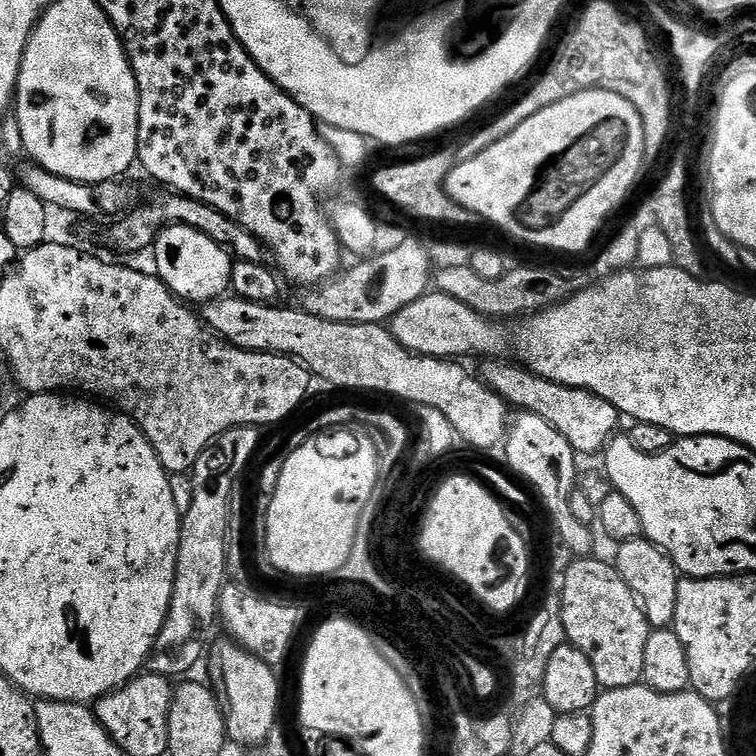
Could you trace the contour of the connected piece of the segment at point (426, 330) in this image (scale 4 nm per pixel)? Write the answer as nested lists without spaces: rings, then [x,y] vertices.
[[[426,294],[418,302],[406,306],[399,314],[392,317],[390,331],[400,345],[420,356],[439,356],[441,358],[464,358],[460,356],[480,356],[479,358],[496,358],[501,355],[500,347],[504,344],[503,323],[486,316],[479,316],[470,306],[458,302],[449,296]]]

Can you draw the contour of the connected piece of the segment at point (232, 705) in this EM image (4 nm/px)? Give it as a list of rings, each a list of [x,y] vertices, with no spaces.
[[[223,639],[211,645],[206,665],[212,675],[211,687],[218,693],[220,708],[224,711],[227,739],[236,744],[263,745],[277,727],[276,711],[280,708],[280,684],[272,673],[275,672],[273,665],[264,664],[257,656],[251,656],[231,639]]]

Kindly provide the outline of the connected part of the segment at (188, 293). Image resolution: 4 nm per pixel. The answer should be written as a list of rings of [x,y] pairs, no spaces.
[[[172,224],[161,229],[150,249],[150,255],[156,263],[155,275],[181,301],[203,306],[210,300],[220,299],[229,291],[234,263],[232,257],[226,254],[226,250],[222,250],[222,246],[218,246],[218,242],[206,238],[206,234],[198,234],[198,230],[190,226]]]

